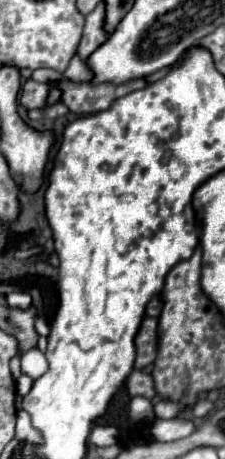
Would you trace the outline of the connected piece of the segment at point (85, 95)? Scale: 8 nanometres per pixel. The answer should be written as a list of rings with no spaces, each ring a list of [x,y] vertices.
[[[135,79],[129,81],[121,87],[111,85],[111,83],[101,83],[101,85],[89,85],[89,83],[73,83],[73,81],[61,81],[59,87],[63,89],[63,97],[61,103],[65,103],[71,113],[75,115],[89,115],[89,113],[97,113],[97,111],[105,111],[113,105],[115,99],[143,89],[149,83],[145,79]]]

